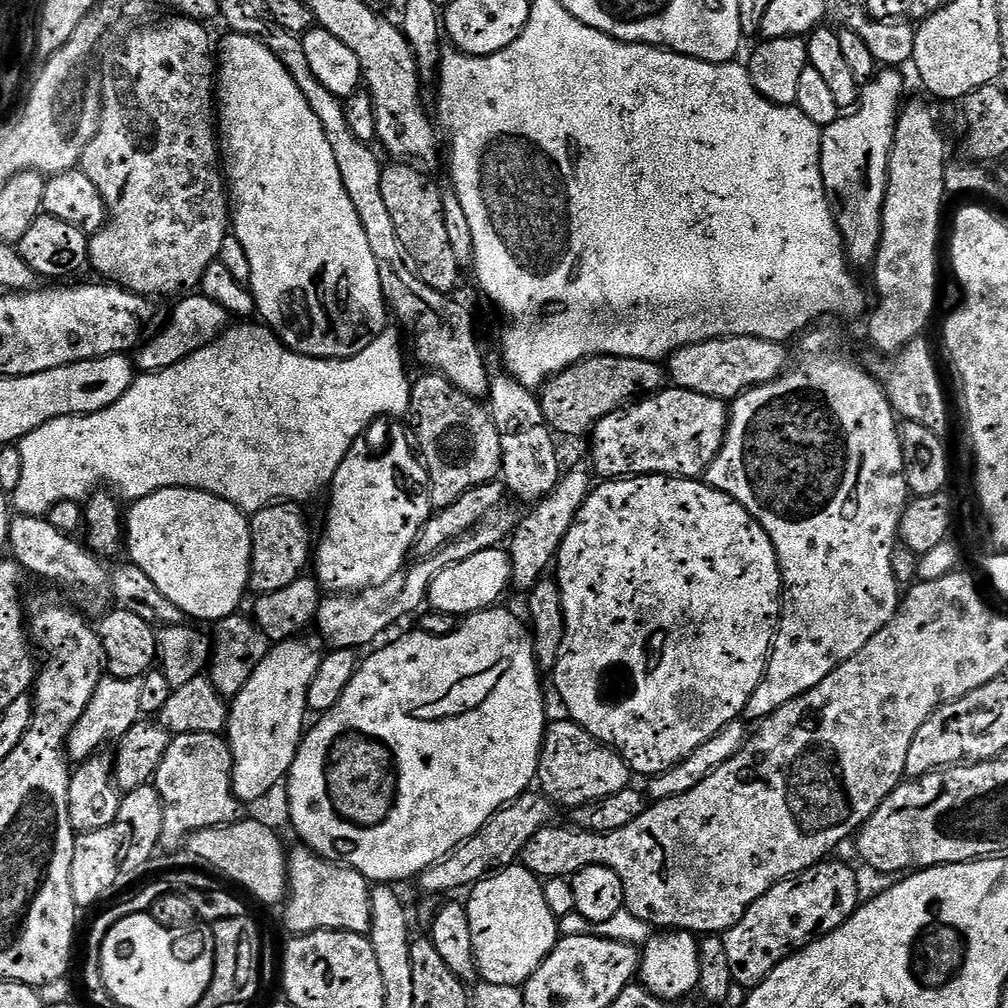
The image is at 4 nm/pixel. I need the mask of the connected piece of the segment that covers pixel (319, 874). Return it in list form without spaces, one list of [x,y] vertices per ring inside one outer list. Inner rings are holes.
[[[303,846],[288,856],[288,895],[284,924],[296,936],[312,932],[353,932],[367,936],[370,930],[370,882],[358,870],[332,864]]]

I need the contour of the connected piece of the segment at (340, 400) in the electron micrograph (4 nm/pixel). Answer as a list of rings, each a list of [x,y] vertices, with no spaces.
[[[244,322],[236,327],[240,328],[229,327],[212,344],[205,344],[203,348],[166,370],[137,375],[130,390],[126,390],[126,394],[122,394],[122,398],[118,398],[114,406],[106,406],[106,410],[98,410],[89,416],[63,416],[26,434],[18,444],[22,454],[22,479],[14,493],[15,511],[22,516],[47,517],[49,510],[58,502],[87,501],[99,489],[96,488],[99,484],[113,484],[116,487],[115,495],[124,502],[141,500],[154,494],[159,488],[193,488],[214,494],[245,514],[267,508],[273,502],[301,502],[300,500],[318,495],[323,488],[325,491],[331,485],[338,466],[342,466],[342,458],[346,458],[348,451],[379,416],[400,416],[403,412],[405,415],[411,409],[413,381],[408,380],[404,356],[400,353],[400,340],[392,330],[385,330],[378,338],[374,338],[374,342],[370,342],[370,346],[366,346],[366,350],[362,350],[362,354],[354,354],[349,360],[323,360],[317,356],[293,352],[263,323]]]

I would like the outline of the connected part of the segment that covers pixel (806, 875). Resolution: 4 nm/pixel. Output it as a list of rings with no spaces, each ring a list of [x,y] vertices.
[[[832,862],[815,864],[800,875],[778,882],[770,890],[766,890],[766,894],[762,894],[762,898],[758,898],[758,902],[754,902],[750,910],[746,910],[746,914],[742,914],[737,924],[723,933],[722,939],[726,946],[726,958],[730,961],[733,984],[740,984],[747,990],[758,987],[786,958],[811,944],[817,937],[838,930],[838,926],[845,924],[855,914],[862,903],[855,870],[848,864],[828,863]]]

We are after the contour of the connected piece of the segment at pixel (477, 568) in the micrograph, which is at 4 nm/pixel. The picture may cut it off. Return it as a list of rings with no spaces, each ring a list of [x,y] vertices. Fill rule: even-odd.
[[[503,547],[482,550],[478,554],[470,554],[466,562],[458,562],[454,566],[446,566],[434,582],[430,582],[427,603],[435,611],[450,614],[459,618],[473,616],[487,608],[501,603],[500,595],[509,591],[512,583],[512,560]]]

